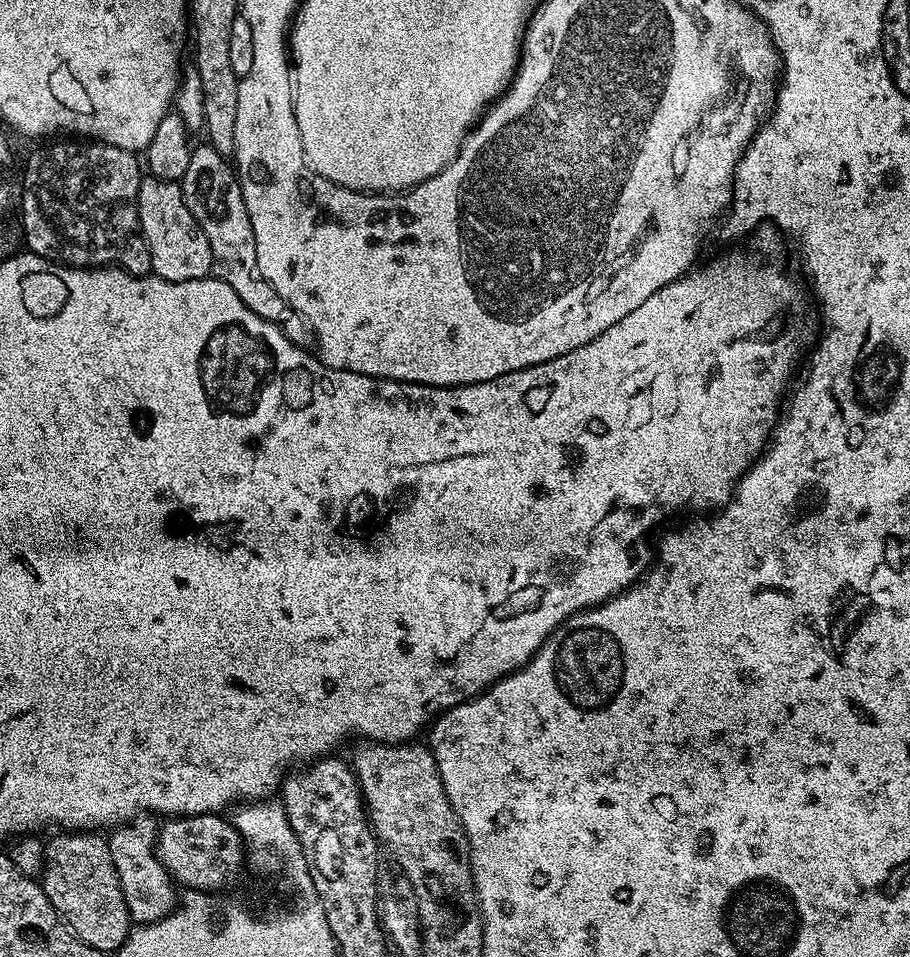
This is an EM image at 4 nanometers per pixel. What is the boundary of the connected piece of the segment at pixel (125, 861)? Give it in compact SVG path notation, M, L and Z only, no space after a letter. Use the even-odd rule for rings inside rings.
M141 814L128 823L111 829L107 837L110 858L114 862L114 870L118 870L118 882L122 886L122 898L126 898L128 913L137 925L152 924L160 920L178 903L177 885L156 855L157 831L157 817L152 814Z

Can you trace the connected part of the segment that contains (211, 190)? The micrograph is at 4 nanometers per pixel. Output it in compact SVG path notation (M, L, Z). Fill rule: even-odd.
M207 142L198 143L190 154L190 166L186 166L186 174L178 181L182 194L186 198L186 206L190 214L194 214L200 232L206 234L206 242L210 242L212 255L211 275L215 279L226 282L242 302L258 318L266 318L272 324L283 325L289 316L288 324L283 325L286 338L300 348L308 348L313 343L312 327L305 316L290 315L288 303L262 278L262 270L258 270L258 250L254 246L254 226L250 226L250 214L246 210L246 202L242 198L240 181L236 169L229 157L218 154Z

